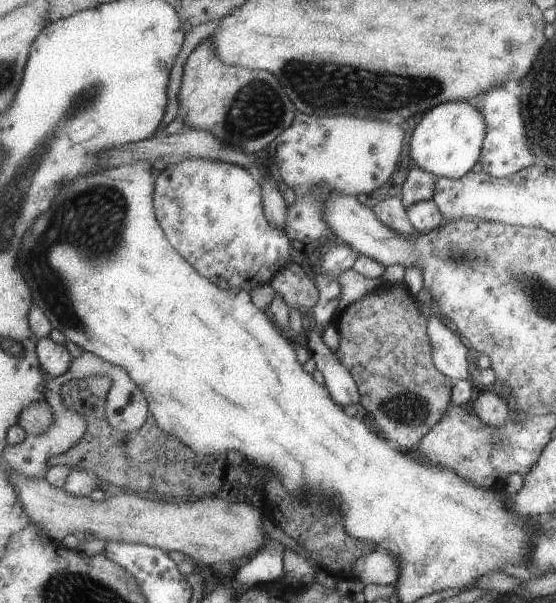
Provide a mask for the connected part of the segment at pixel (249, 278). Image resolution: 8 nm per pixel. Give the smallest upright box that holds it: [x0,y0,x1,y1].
[156,158,293,292]

